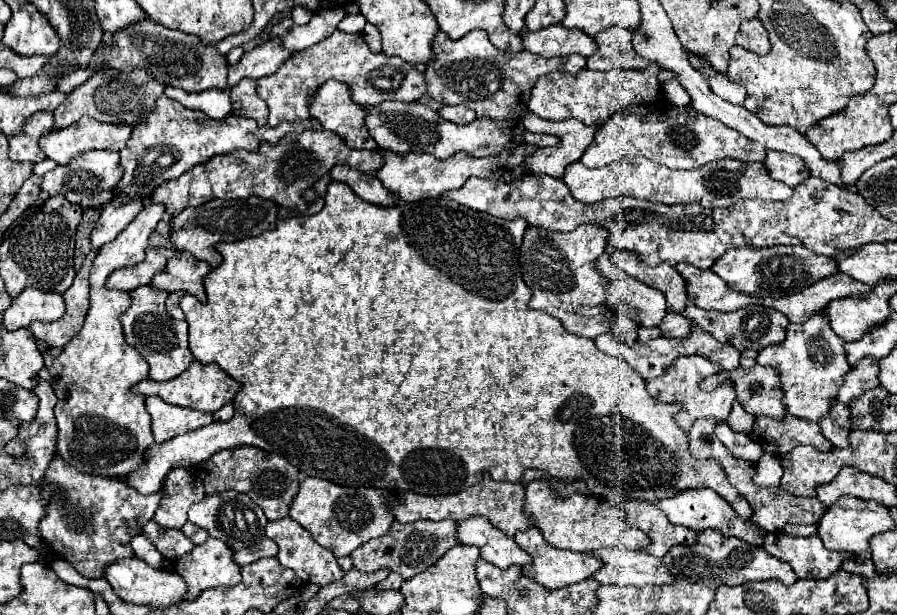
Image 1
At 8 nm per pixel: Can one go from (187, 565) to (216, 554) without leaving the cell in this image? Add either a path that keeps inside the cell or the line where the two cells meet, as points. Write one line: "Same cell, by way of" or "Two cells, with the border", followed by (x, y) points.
Same cell, by way of (204, 562)

